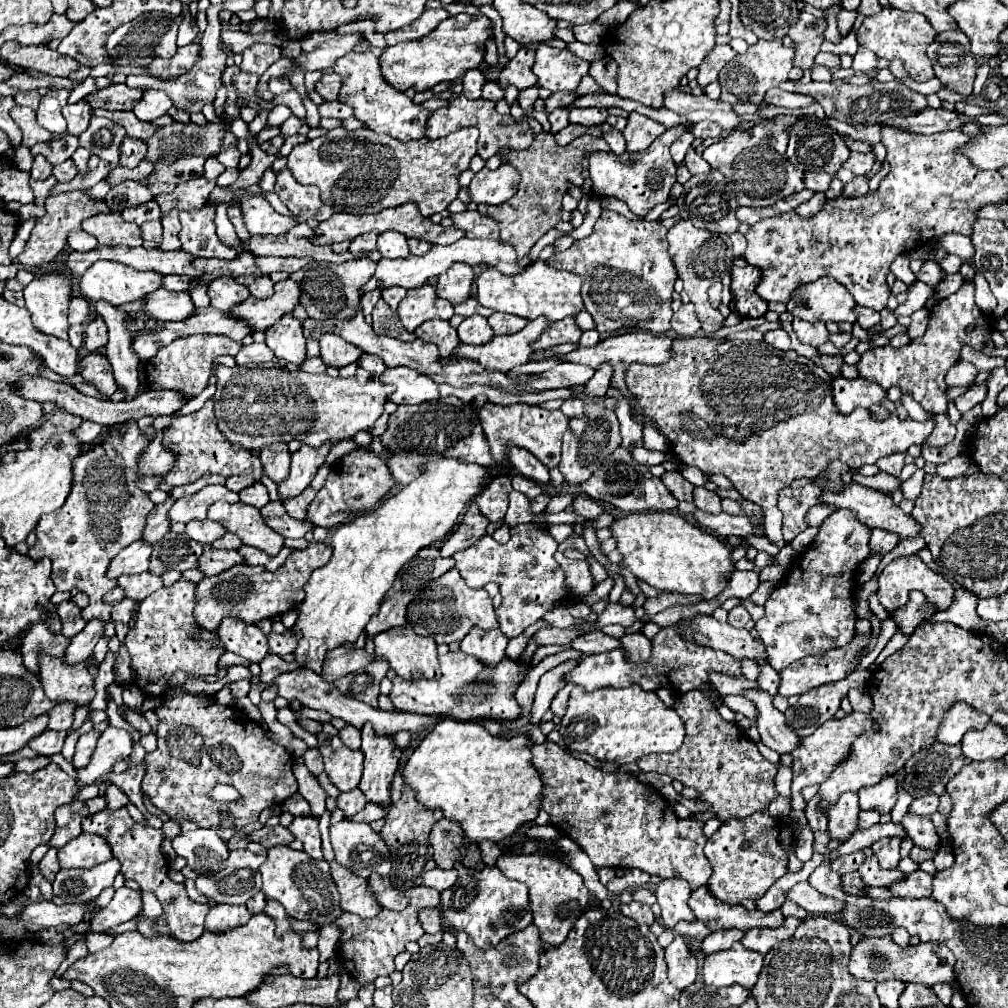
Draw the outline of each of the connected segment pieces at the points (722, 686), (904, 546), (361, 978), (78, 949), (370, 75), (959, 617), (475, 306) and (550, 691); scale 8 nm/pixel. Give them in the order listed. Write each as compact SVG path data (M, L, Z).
M710 674L710 678L714 678L714 686L716 690L726 696L726 694L744 694L744 690L748 688L758 688L756 682L750 682L750 680L734 680L734 678L724 678L724 674Z
M923 538L901 539L896 548L883 557L875 575L879 577L887 564L892 560L900 556L916 554L924 547L926 547L926 543Z
M424 884L406 890L406 898L410 898L410 906L402 912L392 912L382 908L380 914L370 920L362 920L350 912L344 912L342 918L338 918L336 924L342 928L342 938L338 948L339 959L342 962L342 968L350 972L360 984L374 982L378 976L390 976L394 972L394 956L404 952L406 942L418 940L424 934L418 920L418 910L440 904L440 892Z
M78 941L75 944L73 944L68 951L67 959L60 964L60 968L56 970L56 976L58 978L62 978L62 972L66 972L70 966L72 966L73 963L75 963L77 960L84 958L88 955L88 949L86 948L85 942Z
M348 52L346 56L338 58L338 62L334 64L334 72L342 78L338 102L352 106L354 116L362 124L366 124L368 128L374 128L376 132L390 134L392 138L398 138L398 140L416 140L424 136L426 122L432 116L432 112L422 108L420 104L414 104L412 98L408 98L404 92L396 90L384 80L380 72L380 60L376 58L376 54Z
M953 582L953 586L956 588L956 598L950 604L950 608L936 612L932 618L922 623L954 622L970 632L986 632L986 622L982 622L976 614L976 604L980 598L956 582Z
M470 298L470 300L462 302L462 304L456 304L454 310L456 310L456 314L460 314L460 316L464 316L464 318L466 318L466 316L472 316L472 314L482 314L482 316L488 318L488 316L492 314L492 310L482 308L476 298Z
M566 660L562 664L558 664L556 668L548 670L542 678L540 678L540 684L538 684L538 692L536 692L536 698L534 698L534 706L532 706L532 724L540 724L544 712L550 708L554 696L566 686L566 674L568 670L572 670L574 666L578 666L578 660Z

